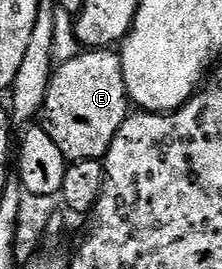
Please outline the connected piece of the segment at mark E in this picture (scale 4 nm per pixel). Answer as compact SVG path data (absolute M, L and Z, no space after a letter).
M87 48L73 60L54 67L42 113L47 114L47 135L61 148L68 163L104 159L129 113L129 99L122 76L122 61L111 48Z

